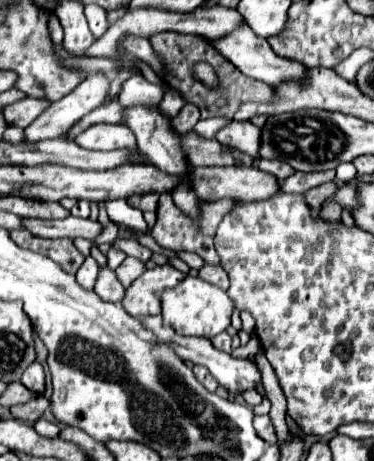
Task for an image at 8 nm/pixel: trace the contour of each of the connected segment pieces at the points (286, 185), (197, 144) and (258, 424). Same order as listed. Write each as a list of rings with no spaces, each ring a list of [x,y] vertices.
[[[334,170],[312,172],[312,174],[300,174],[300,172],[296,172],[294,176],[290,176],[288,180],[282,182],[280,192],[286,192],[286,194],[304,194],[310,188],[316,188],[316,186],[332,182],[332,180],[334,180]]]
[[[188,132],[182,136],[180,148],[192,166],[240,166],[238,160],[214,138],[202,138]]]
[[[254,416],[254,428],[256,428],[256,434],[266,440],[268,444],[274,444],[276,442],[276,436],[274,436],[274,426],[270,422],[268,416]]]

